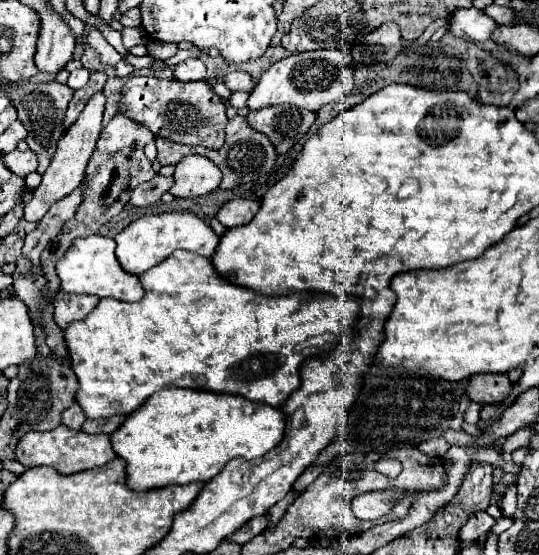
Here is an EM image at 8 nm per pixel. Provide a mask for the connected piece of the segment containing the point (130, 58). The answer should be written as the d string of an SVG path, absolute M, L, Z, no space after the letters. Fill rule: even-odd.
M126 54L124 60L134 68L134 70L140 70L140 68L146 68L154 62L152 56L134 56L134 54Z

